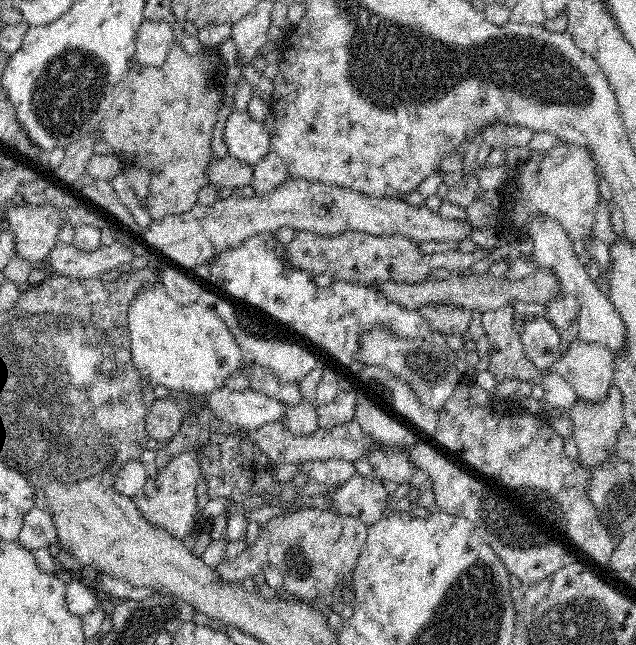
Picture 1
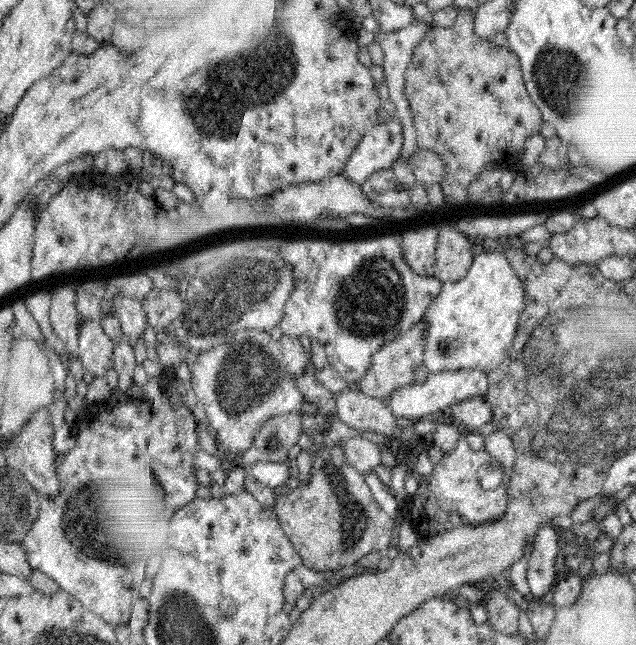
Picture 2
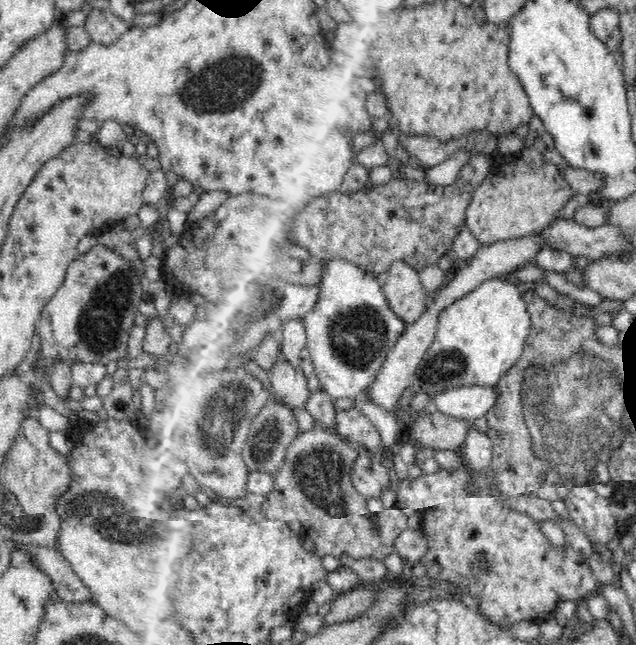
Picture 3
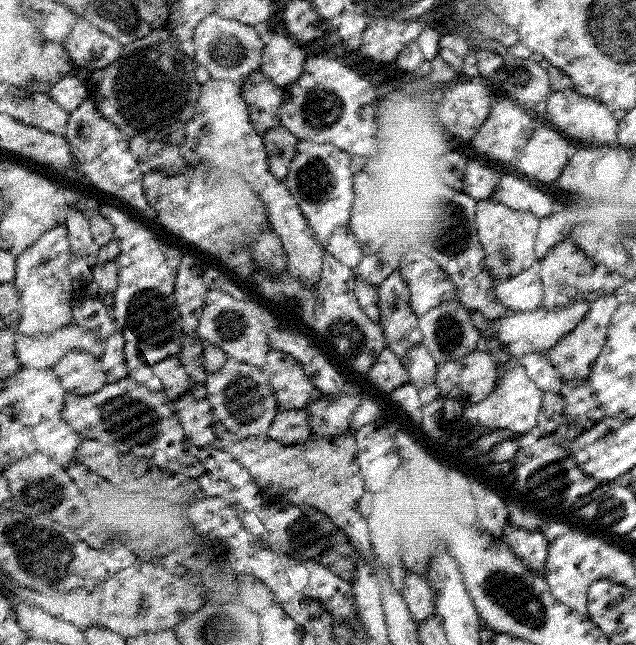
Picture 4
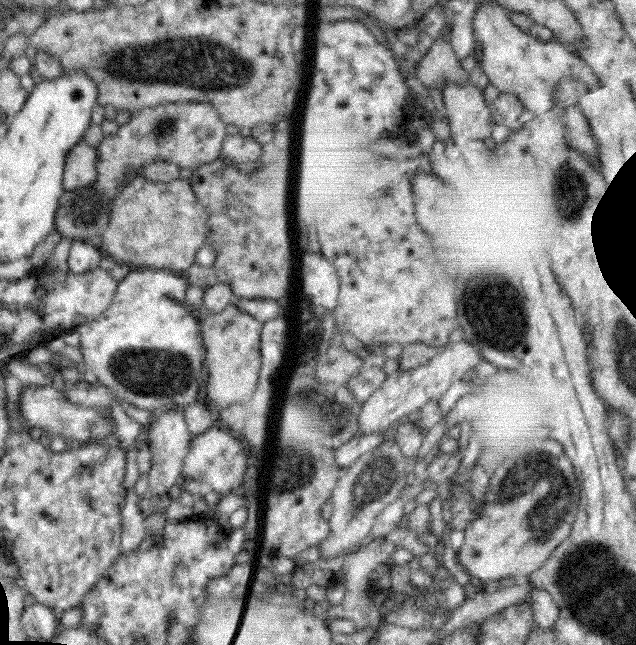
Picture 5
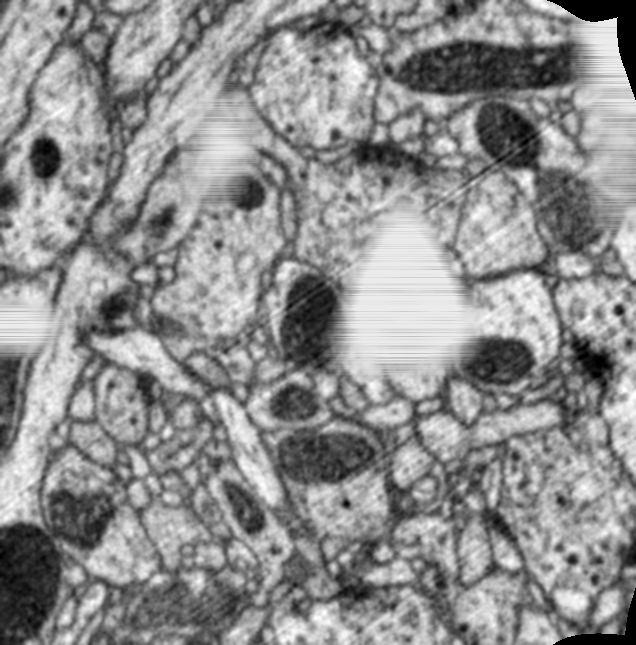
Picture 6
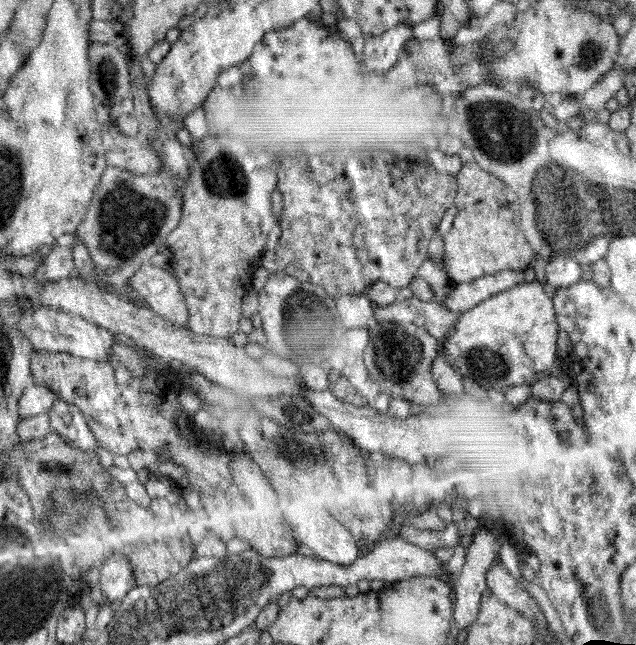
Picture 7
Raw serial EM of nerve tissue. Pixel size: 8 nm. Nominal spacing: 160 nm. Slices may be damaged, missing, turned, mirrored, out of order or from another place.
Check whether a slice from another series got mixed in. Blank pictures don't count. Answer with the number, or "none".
4

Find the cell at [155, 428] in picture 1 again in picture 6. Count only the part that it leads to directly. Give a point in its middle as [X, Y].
[410, 462]

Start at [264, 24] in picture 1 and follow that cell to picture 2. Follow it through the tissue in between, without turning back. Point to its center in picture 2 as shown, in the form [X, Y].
[391, 17]

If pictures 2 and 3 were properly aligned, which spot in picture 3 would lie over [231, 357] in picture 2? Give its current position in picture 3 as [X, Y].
[219, 380]

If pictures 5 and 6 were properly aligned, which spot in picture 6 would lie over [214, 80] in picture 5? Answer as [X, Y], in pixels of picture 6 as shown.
[454, 83]

